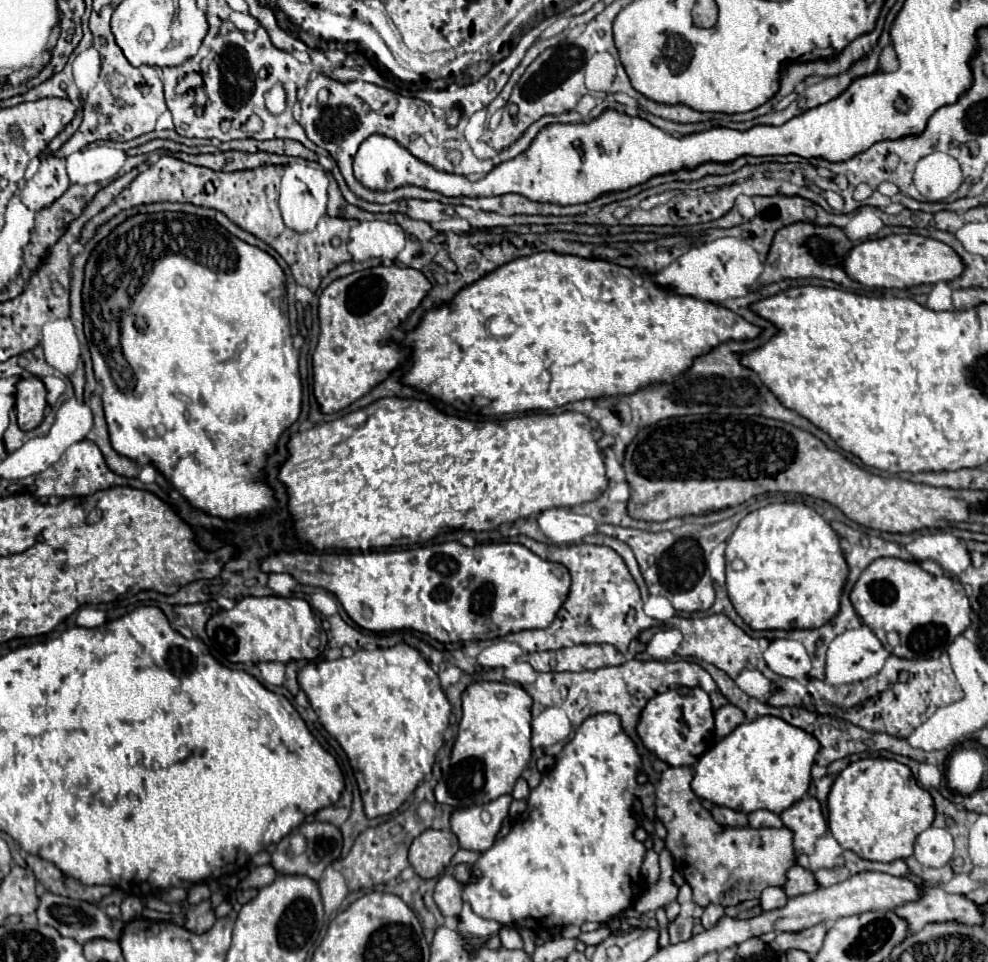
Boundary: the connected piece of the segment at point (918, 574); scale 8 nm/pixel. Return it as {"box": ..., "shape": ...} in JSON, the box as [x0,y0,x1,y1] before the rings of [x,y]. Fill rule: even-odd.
{"box":[849,558,971,658],"shape":[[[877,558],[871,562],[853,586],[849,598],[861,620],[877,634],[883,646],[901,658],[917,658],[929,650],[943,652],[971,624],[969,598],[955,580],[949,576],[931,576],[917,562],[899,558]],[[889,632],[899,634],[899,646],[891,648],[887,644]]]}

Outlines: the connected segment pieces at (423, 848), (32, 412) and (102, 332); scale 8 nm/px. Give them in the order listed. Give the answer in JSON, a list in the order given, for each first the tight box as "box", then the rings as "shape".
[{"box":[409,830,457,878],"shape":[[[425,830],[413,840],[409,862],[417,876],[437,878],[445,872],[457,850],[457,836],[451,830]]]},{"box":[15,376,47,430],"shape":[[[31,376],[27,380],[17,382],[15,392],[15,410],[17,410],[17,422],[21,430],[33,430],[43,422],[43,414],[47,408],[47,390],[41,378]]]},{"box":[83,212,303,520],"shape":[[[159,212],[159,214],[137,214],[129,220],[125,220],[121,226],[117,226],[105,240],[101,240],[97,244],[97,248],[93,250],[87,266],[85,266],[85,284],[83,284],[83,306],[85,306],[85,336],[89,342],[89,350],[91,350],[91,358],[93,358],[93,368],[95,368],[95,378],[101,386],[101,398],[103,398],[103,406],[105,406],[105,418],[107,418],[107,426],[109,426],[109,438],[111,438],[111,446],[117,454],[133,460],[135,464],[143,466],[143,464],[151,464],[159,470],[159,474],[163,474],[171,484],[175,484],[175,490],[195,508],[201,510],[209,516],[217,516],[221,520],[257,520],[263,514],[271,514],[275,510],[277,498],[273,488],[267,484],[267,476],[265,476],[265,466],[267,466],[267,458],[277,450],[279,438],[281,434],[299,418],[301,414],[301,398],[303,398],[303,390],[301,390],[301,378],[299,378],[299,352],[293,348],[293,338],[291,338],[291,330],[289,330],[289,316],[287,316],[287,292],[285,292],[285,274],[281,270],[281,266],[277,264],[277,260],[273,256],[269,256],[267,252],[259,250],[257,246],[249,246],[247,242],[231,236],[225,228],[221,228],[215,220],[207,220],[207,218],[199,218],[193,214],[183,214],[183,212]]]}]

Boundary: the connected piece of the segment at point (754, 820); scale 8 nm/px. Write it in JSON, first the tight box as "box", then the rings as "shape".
{"box":[749,810,783,828],"shape":[[[757,810],[749,814],[749,826],[751,828],[783,828],[783,822],[777,814],[767,810]]]}

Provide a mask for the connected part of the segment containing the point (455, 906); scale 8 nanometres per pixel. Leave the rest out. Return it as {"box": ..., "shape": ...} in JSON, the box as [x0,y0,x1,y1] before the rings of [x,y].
{"box":[433,874,463,918],"shape":[[[445,874],[439,878],[433,898],[445,918],[457,918],[457,914],[461,912],[461,890],[463,888],[453,876]]]}

